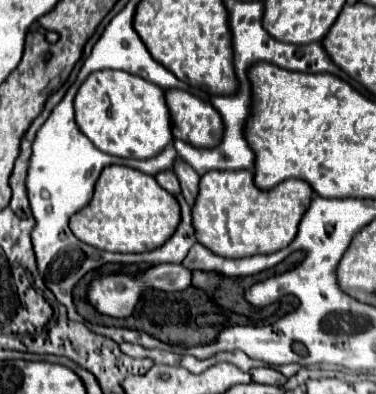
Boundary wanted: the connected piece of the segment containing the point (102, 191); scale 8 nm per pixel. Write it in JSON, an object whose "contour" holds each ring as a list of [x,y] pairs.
{"contour":[[[106,166],[90,204],[72,216],[72,232],[86,244],[108,252],[150,252],[172,238],[180,224],[180,204],[154,176],[128,166]]]}

